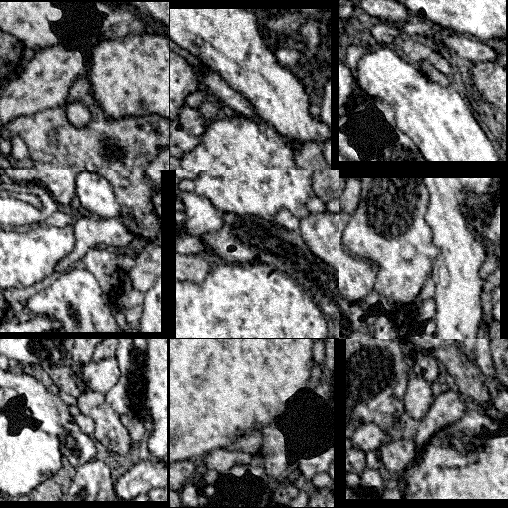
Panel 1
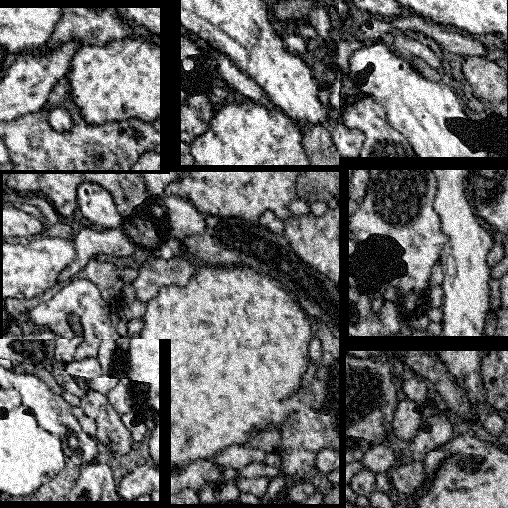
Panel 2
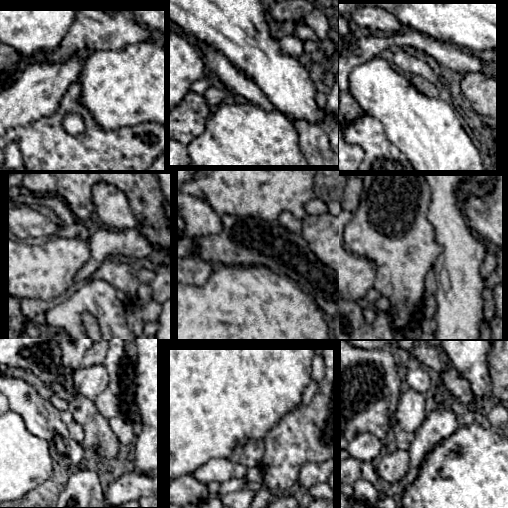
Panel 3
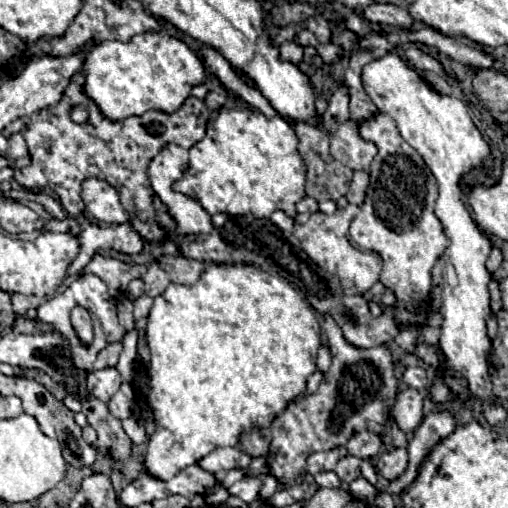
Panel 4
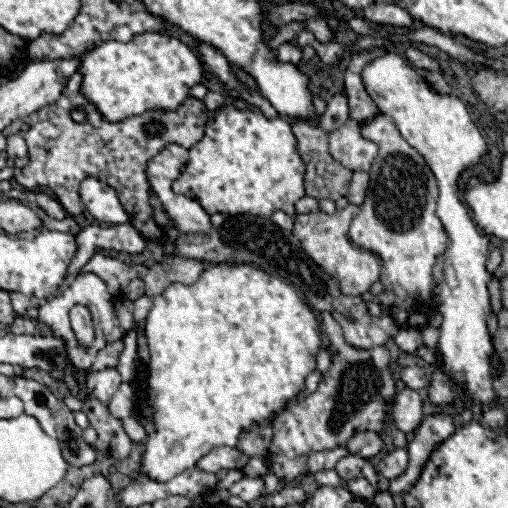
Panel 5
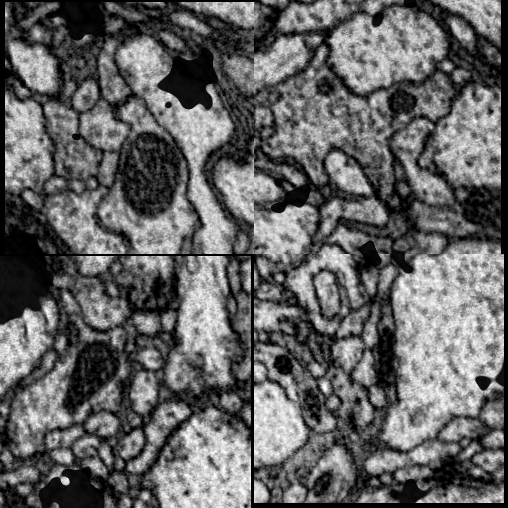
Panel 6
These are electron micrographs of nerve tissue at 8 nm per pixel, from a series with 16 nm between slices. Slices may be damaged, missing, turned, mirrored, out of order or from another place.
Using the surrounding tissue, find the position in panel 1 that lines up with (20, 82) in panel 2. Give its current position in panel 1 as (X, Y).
(39, 78)

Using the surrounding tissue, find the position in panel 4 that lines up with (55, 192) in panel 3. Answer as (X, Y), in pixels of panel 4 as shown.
(46, 187)

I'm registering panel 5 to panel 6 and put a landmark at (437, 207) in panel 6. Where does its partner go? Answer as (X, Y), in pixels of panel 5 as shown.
(192, 233)

